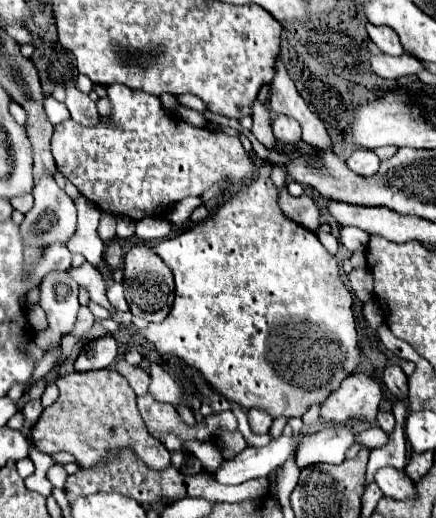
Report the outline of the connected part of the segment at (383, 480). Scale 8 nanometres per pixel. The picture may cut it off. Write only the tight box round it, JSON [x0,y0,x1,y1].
[375,468,417,500]

